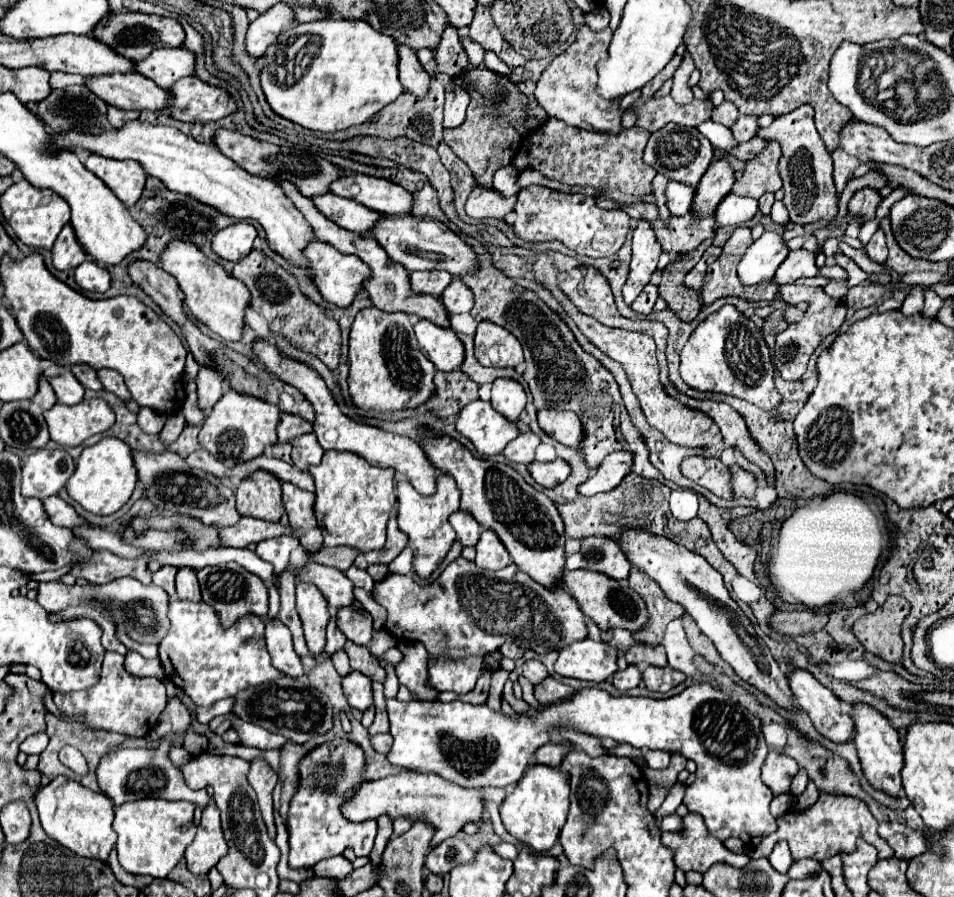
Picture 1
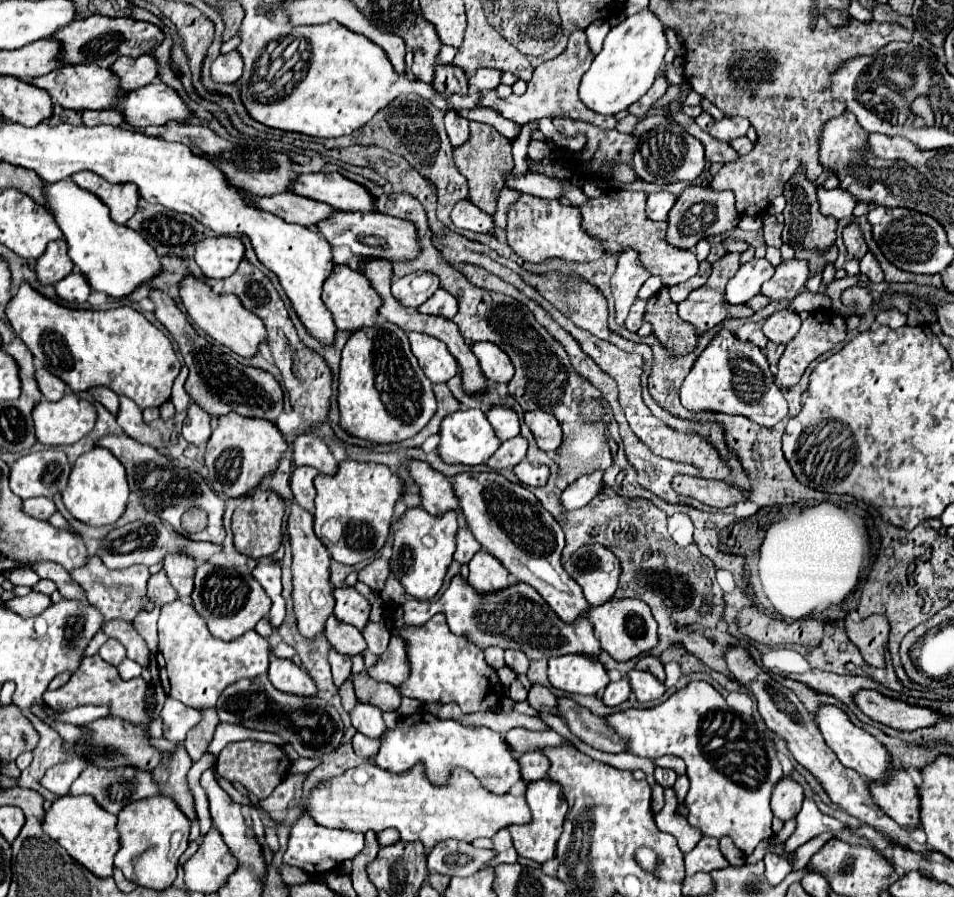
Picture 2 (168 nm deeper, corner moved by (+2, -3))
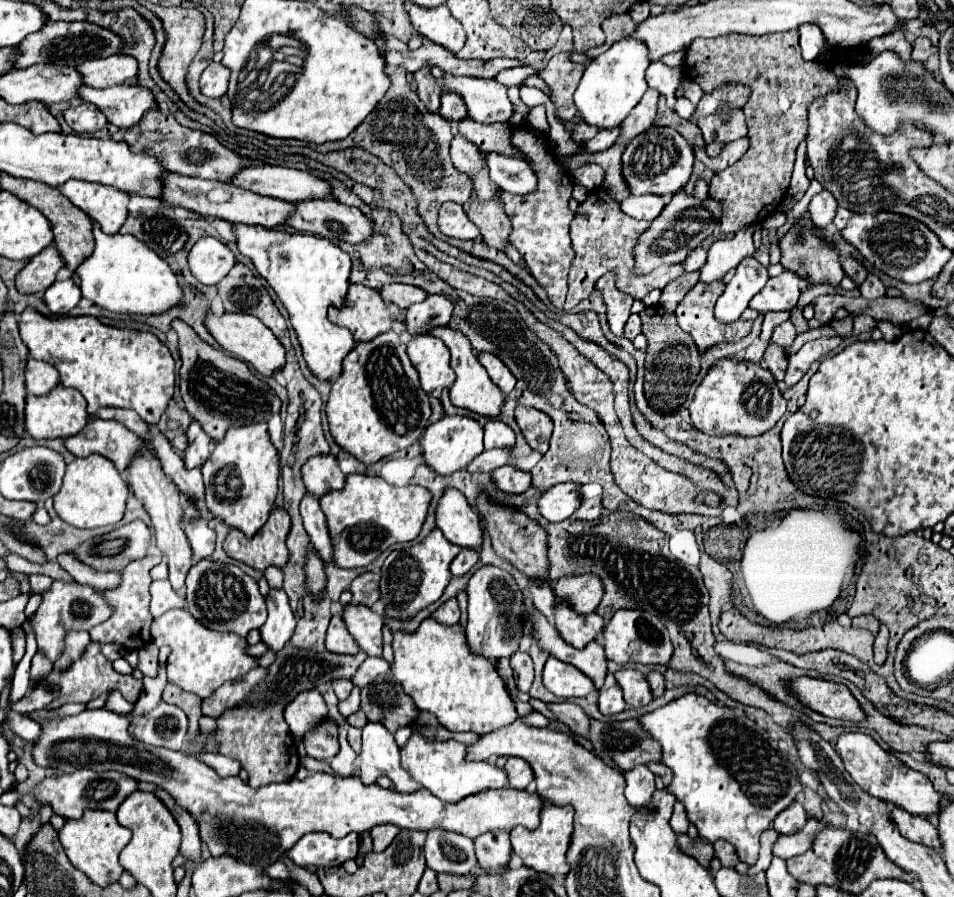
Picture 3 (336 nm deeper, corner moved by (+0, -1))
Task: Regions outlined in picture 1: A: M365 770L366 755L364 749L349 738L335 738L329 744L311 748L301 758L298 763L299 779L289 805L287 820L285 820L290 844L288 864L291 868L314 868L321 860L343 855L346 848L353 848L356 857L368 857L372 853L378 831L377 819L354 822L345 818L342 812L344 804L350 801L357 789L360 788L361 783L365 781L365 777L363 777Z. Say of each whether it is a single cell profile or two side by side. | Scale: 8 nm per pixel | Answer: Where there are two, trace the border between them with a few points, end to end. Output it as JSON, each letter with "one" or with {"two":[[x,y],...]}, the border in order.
{"A":"one"}

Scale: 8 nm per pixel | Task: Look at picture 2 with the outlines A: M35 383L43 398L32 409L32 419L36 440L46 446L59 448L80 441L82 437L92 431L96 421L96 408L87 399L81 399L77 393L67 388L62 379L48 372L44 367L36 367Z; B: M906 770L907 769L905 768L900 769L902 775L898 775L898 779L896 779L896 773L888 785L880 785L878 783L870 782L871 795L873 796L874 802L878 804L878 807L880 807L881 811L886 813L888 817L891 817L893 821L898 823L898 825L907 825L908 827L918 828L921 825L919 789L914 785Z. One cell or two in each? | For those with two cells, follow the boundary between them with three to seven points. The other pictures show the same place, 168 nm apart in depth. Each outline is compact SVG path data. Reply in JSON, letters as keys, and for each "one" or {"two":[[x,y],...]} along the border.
{"A":{"two":[[68,389],[55,401],[43,398]]},"B":"one"}

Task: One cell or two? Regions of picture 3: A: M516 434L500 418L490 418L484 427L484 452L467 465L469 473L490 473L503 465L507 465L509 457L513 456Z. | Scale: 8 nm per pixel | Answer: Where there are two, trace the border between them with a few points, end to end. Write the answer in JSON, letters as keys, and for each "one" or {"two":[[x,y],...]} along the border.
{"A":{"two":[[512,447],[494,447],[485,450]]}}

